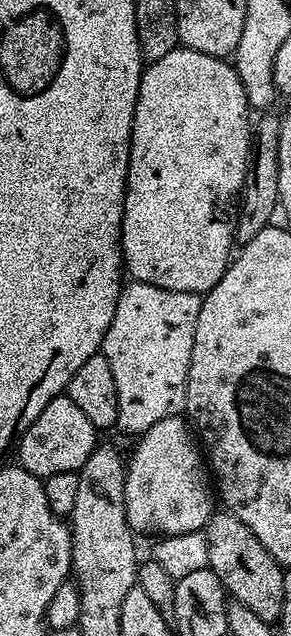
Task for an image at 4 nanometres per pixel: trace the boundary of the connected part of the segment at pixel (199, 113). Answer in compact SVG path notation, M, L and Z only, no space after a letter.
M180 45L167 57L159 57L159 61L149 63L141 72L141 84L135 105L133 118L133 132L129 142L129 172L125 182L125 208L121 222L121 254L123 267L129 271L138 283L159 285L159 289L171 289L179 293L195 293L204 296L223 277L229 268L231 256L235 251L235 224L239 214L239 199L241 186L245 184L249 174L249 156L251 154L251 123L245 114L249 111L251 96L246 91L243 81L239 77L236 66L232 62L216 55L199 53L190 47Z

